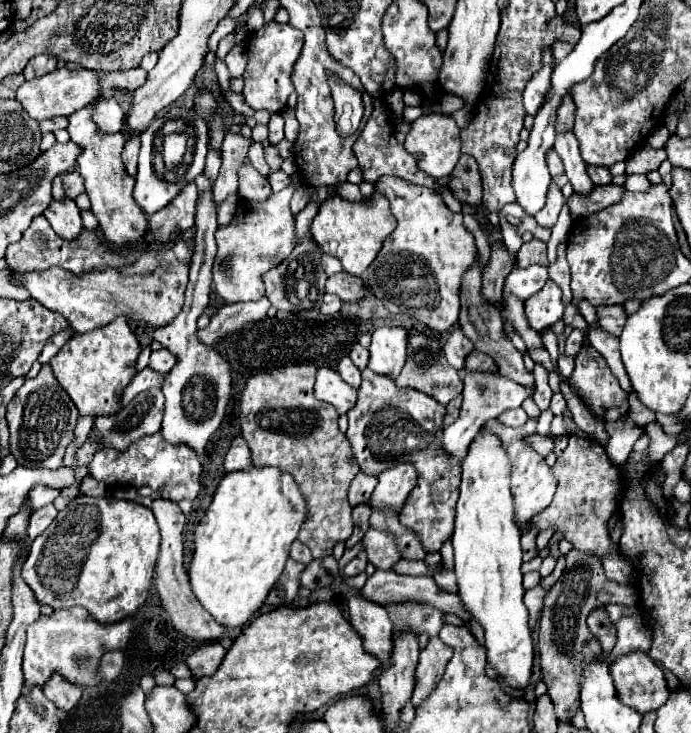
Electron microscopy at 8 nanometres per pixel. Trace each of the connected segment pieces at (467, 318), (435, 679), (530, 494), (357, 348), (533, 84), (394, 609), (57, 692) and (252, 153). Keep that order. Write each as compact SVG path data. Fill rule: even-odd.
M475 262L467 274L465 274L465 280L463 280L463 286L461 286L461 318L459 318L459 326L461 330L465 332L465 336L475 344L475 350L481 350L489 356L493 356L499 364L499 374L521 384L521 386L527 386L527 388L533 388L535 384L535 378L533 378L533 372L529 372L525 366L523 366L523 354L517 352L513 348L513 344L509 340L505 340L503 336L503 318L501 314L495 310L495 308L489 308L487 302L483 300L481 296L481 268L479 264Z
M429 640L427 648L421 650L419 664L415 670L415 690L411 698L415 706L421 704L421 700L425 700L425 696L429 696L435 690L445 672L445 664L451 660L451 656L453 648L449 648L441 640Z
M493 418L493 420L487 420L483 428L493 432L501 440L501 444L503 444L507 456L509 456L509 462L511 462L511 492L513 492L513 498L515 498L515 522L521 528L525 528L527 522L533 516L537 516L537 512L543 512L551 504L555 488L557 488L557 478L553 476L551 468L545 464L543 456L539 456L525 442L527 436L535 434L537 420L527 420L527 424L523 424L519 428L509 428L509 426L503 426L497 418Z
M355 344L349 356L351 356L353 364L355 364L357 368L361 368L361 370L363 370L363 368L367 366L367 362L369 362L369 350L367 350L367 348L363 348L361 344Z
M543 52L543 66L533 78L529 80L525 92L523 92L523 104L527 114L535 116L541 110L541 104L545 104L545 96L549 92L549 80L551 80L551 70L553 70L553 60L549 52Z
M403 602L403 604L385 604L389 618L395 628L413 630L417 636L427 632L431 638L439 634L443 626L443 612L433 606L417 604L417 602Z
M55 674L49 684L43 686L45 696L57 704L57 708L69 712L73 710L81 700L81 688L75 684L67 684L67 680L61 680L59 674Z
M251 144L247 158L249 158L249 160L251 160L251 164L261 172L261 176L269 178L271 170L269 170L269 164L265 162L265 158L263 158L263 146L261 146L261 144Z

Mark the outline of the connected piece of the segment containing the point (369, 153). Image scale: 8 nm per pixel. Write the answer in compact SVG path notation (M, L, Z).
M375 98L373 104L375 104L373 116L369 118L369 122L363 128L361 136L353 144L353 152L355 152L355 156L359 160L359 168L363 170L363 178L369 180L369 182L375 182L381 176L399 176L399 178L403 178L407 182L413 182L413 184L437 190L439 184L431 176L421 172L421 168L417 168L413 156L409 156L409 152L405 152L405 148L395 140L395 130L389 124L389 112L387 112L385 102L381 98Z

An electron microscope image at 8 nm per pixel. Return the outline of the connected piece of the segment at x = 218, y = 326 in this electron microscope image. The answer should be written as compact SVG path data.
M263 296L257 302L237 302L223 306L213 318L211 324L205 330L199 330L199 338L213 346L221 336L227 336L231 332L237 332L247 322L257 322L267 316L269 300Z

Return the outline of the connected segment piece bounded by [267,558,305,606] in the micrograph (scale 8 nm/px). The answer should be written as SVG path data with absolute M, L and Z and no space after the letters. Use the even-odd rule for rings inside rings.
M287 560L287 566L279 578L279 582L275 584L275 588L269 592L267 602L271 606L289 606L297 592L299 592L299 574L305 570L303 564L295 562L295 560Z

